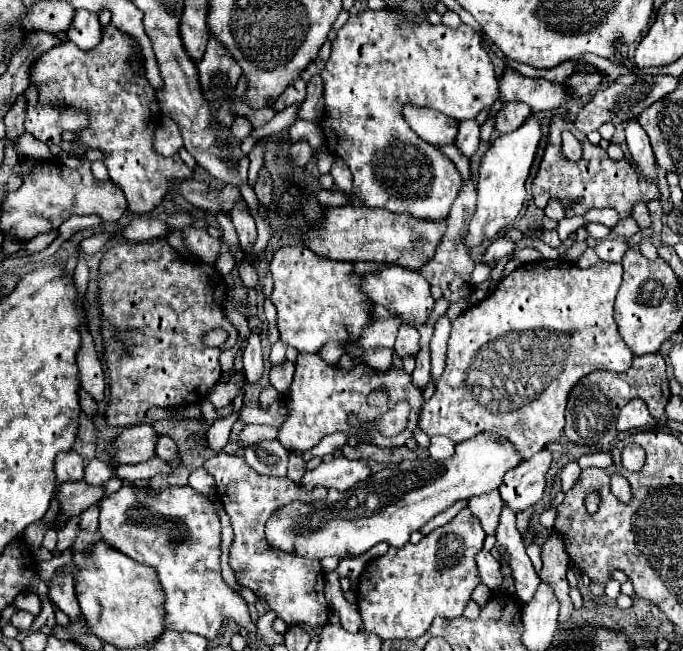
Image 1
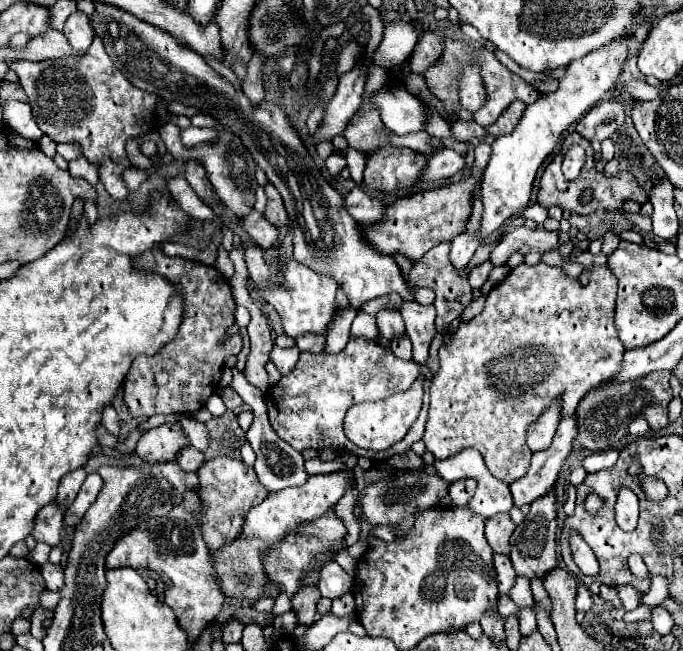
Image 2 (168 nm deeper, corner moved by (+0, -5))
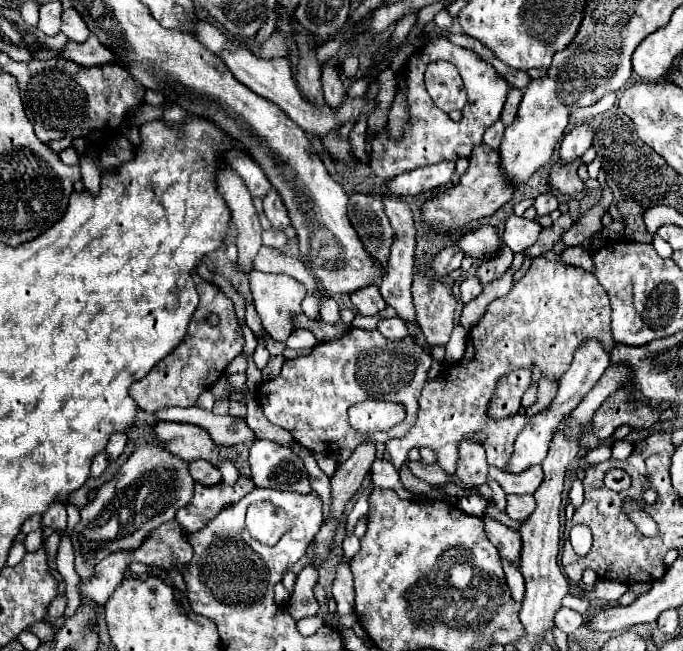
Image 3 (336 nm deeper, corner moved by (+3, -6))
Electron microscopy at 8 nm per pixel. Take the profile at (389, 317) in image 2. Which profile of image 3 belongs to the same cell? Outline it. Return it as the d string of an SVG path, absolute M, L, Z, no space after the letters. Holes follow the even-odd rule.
M378 286L364 288L362 292L354 292L354 296L350 296L350 300L362 316L378 316L378 312L382 312L386 308L386 302L382 300Z

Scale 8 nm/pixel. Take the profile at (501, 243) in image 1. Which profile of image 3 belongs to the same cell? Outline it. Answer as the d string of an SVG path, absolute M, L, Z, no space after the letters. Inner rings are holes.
M470 274L470 276L466 276L466 278L462 280L462 284L460 284L460 294L462 294L462 300L464 300L464 302L470 302L470 300L476 298L480 292L482 292L482 284L480 284L478 276Z

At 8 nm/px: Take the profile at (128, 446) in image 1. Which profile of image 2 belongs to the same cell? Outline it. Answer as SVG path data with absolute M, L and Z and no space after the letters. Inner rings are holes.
M167 423L161 427L153 427L143 433L141 441L135 447L135 455L141 457L145 463L163 463L163 461L175 461L177 451L181 447L189 447L189 439L185 437L181 427L175 427L175 423Z

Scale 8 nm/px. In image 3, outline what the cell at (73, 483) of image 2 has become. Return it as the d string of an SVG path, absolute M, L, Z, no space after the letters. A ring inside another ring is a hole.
M66 500L64 502L52 502L50 508L42 514L44 528L58 528L64 530L66 526Z

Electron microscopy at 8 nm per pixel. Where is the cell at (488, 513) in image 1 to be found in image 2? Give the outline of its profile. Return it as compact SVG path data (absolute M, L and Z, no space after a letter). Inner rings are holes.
M497 513L495 517L487 519L485 523L485 537L489 541L489 545L493 547L495 553L503 553L503 555L509 555L509 539L513 535L513 529L515 529L515 523L511 521L509 515L501 515Z

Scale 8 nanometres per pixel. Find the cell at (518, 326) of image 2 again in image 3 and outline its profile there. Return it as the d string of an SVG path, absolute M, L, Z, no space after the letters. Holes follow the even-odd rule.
M534 258L530 270L514 288L506 296L490 302L480 322L472 326L462 360L444 364L440 374L426 384L420 396L418 426L414 426L414 432L386 444L392 464L400 468L412 448L426 446L436 452L438 466L454 476L460 440L470 438L472 434L484 434L482 444L488 454L488 466L504 472L514 452L514 440L530 418L519 413L504 420L490 418L488 406L494 388L502 378L520 368L538 368L548 380L562 378L572 364L574 352L586 340L598 340L608 354L616 344L610 328L610 302L606 290L594 274L588 274L582 268Z

